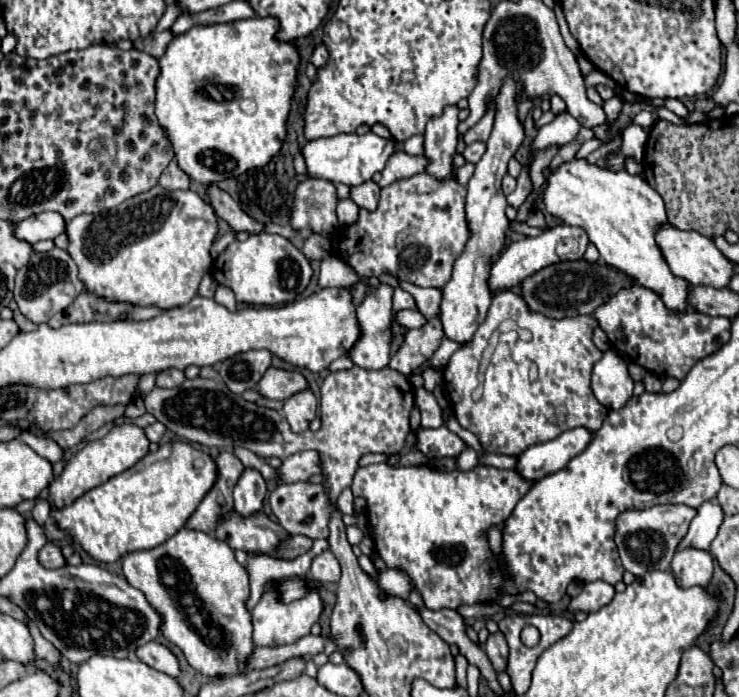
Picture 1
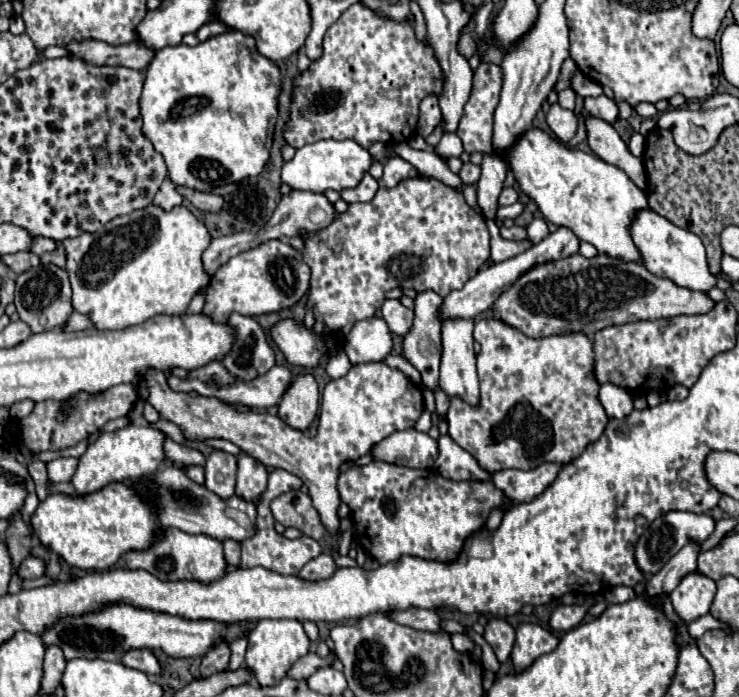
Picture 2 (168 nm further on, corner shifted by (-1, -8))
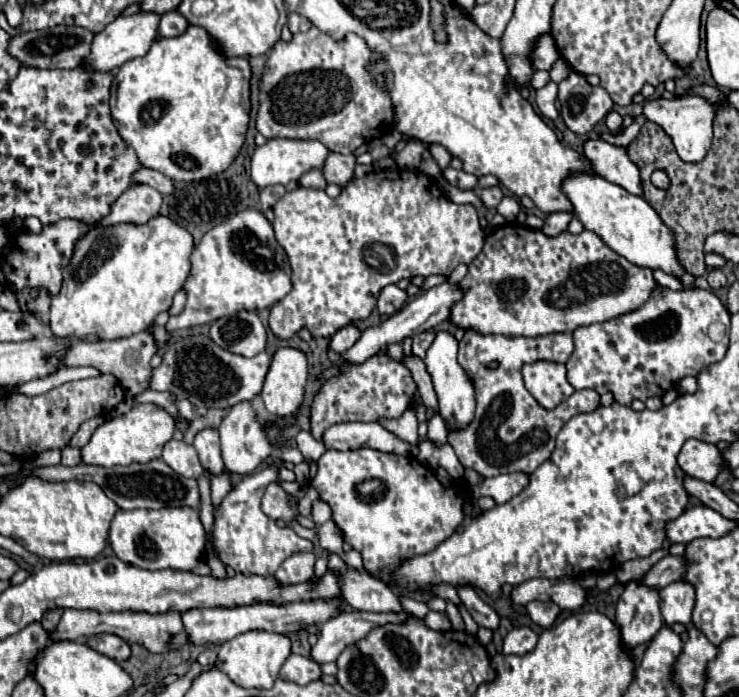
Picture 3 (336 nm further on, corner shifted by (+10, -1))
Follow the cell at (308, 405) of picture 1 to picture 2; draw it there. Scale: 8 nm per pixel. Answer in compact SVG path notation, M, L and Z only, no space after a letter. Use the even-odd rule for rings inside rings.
M312 374L294 376L286 388L280 404L278 416L296 430L306 430L316 418L320 406L320 390Z

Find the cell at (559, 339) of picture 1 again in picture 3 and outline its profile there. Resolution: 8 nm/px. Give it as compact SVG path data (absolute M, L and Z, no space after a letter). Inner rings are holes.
M467 329L463 339L459 341L459 365L465 369L469 379L473 381L475 393L477 393L477 411L475 419L463 429L449 431L447 439L449 445L455 449L455 455L459 457L463 467L475 469L483 477L493 477L501 473L533 473L543 461L547 461L555 451L555 439L561 427L575 415L587 413L599 407L599 393L591 389L575 391L567 401L559 403L555 409L541 407L535 397L525 389L523 383L523 365L525 363L537 363L537 361L553 361L553 363L567 363L567 359L573 353L573 335L571 333L551 333L543 337L505 337L505 335L481 335L473 329Z

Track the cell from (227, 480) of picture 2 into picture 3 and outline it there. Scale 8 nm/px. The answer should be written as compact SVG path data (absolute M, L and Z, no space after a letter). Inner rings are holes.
M205 429L205 431L197 433L193 445L199 453L199 461L201 461L201 467L205 471L209 471L211 475L223 475L225 473L219 433L215 429Z

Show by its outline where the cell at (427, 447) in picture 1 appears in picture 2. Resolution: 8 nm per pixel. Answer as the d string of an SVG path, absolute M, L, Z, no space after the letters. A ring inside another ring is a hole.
M414 428L394 432L386 436L370 452L374 460L400 464L408 468L432 468L438 456L438 444L428 434L422 434Z

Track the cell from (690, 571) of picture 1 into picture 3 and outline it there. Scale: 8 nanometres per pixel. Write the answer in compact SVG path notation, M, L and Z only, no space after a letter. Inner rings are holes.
M673 581L659 591L661 613L667 625L691 623L691 611L695 605L695 587L689 581Z

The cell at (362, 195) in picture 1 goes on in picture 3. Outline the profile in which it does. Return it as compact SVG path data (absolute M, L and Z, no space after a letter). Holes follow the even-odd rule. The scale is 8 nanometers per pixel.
M331 153L329 161L325 161L323 177L327 179L327 183L335 183L345 189L355 177L355 155Z

